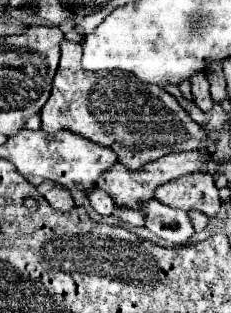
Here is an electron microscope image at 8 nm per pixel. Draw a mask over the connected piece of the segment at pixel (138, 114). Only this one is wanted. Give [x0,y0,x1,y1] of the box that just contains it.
[40,38,206,170]

